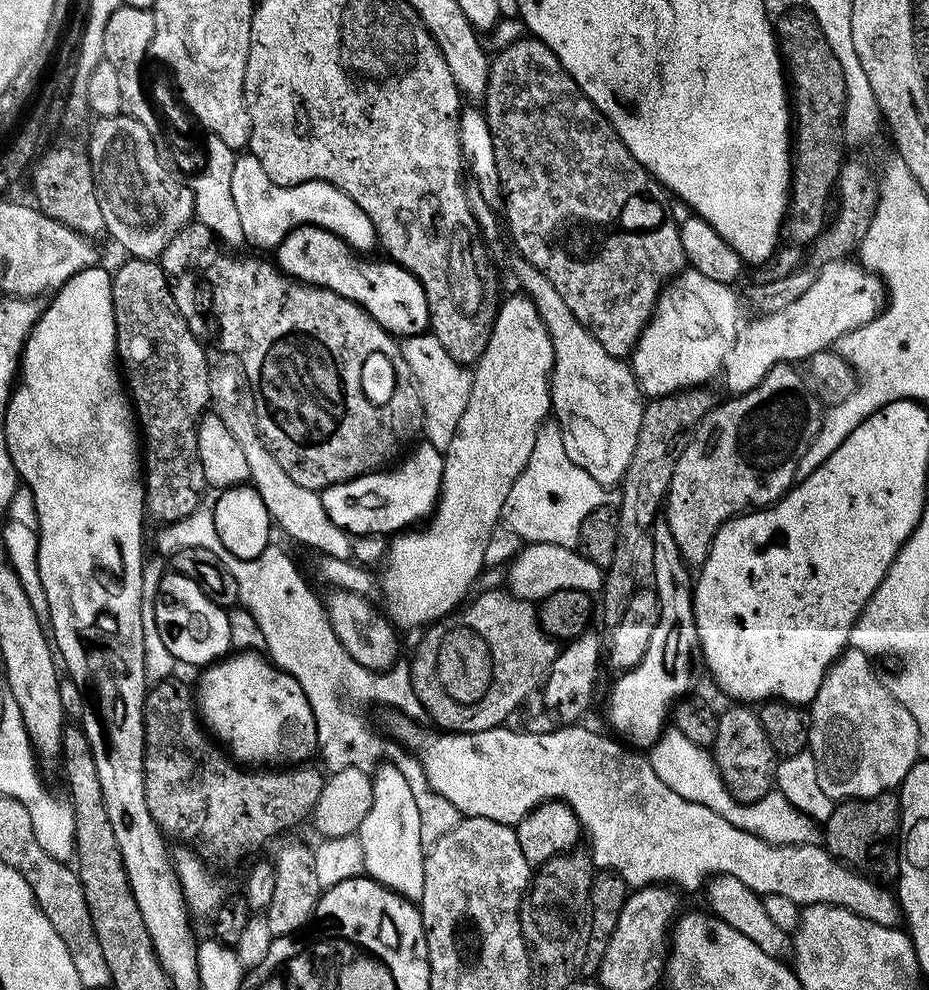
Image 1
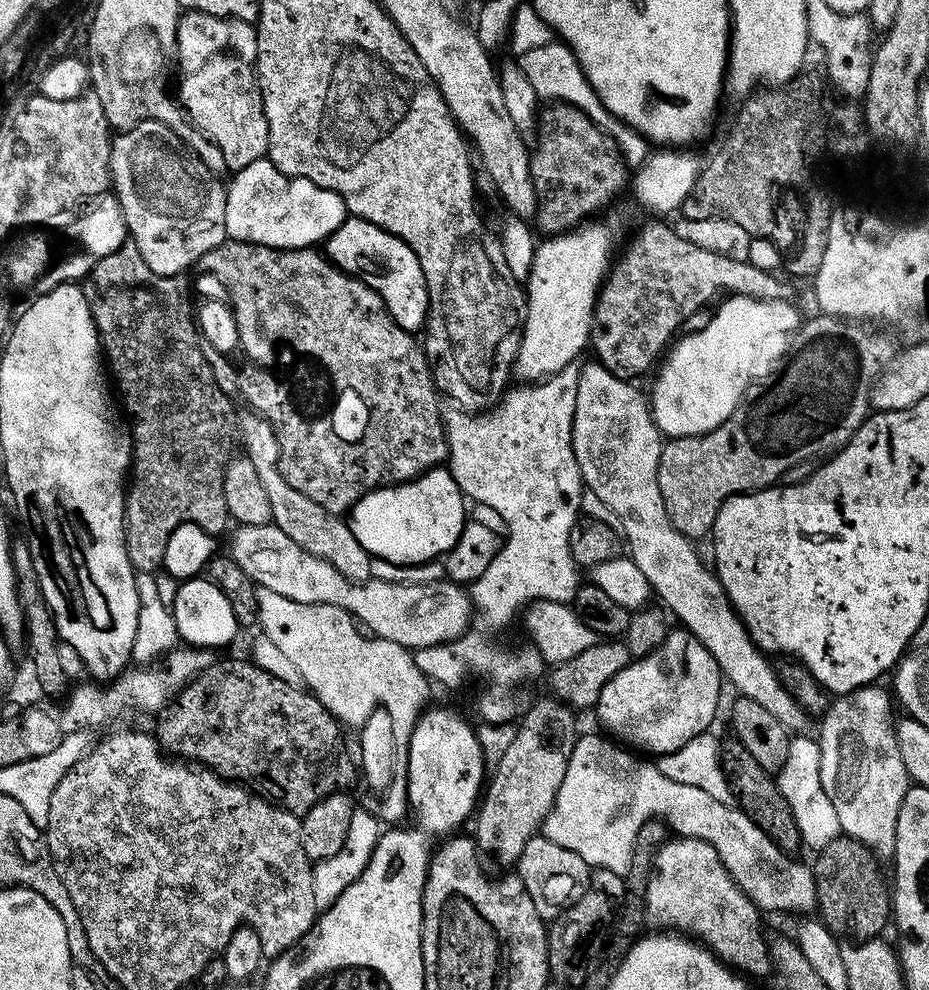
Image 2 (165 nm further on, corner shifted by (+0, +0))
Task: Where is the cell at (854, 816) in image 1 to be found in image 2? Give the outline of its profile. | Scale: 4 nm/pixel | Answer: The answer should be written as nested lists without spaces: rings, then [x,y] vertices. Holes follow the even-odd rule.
[[[839,835],[834,842],[830,842],[815,853],[816,861],[811,861],[812,877],[816,880],[816,908],[819,919],[837,937],[852,936],[853,941],[874,940],[881,935],[880,932],[887,924],[890,924],[890,894],[884,890],[884,884],[880,881],[880,872],[876,869],[878,860],[873,853],[868,851],[865,844],[859,844],[846,835]]]

